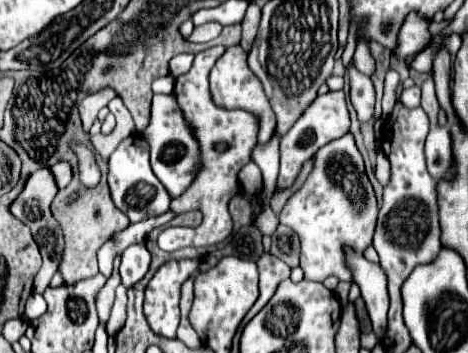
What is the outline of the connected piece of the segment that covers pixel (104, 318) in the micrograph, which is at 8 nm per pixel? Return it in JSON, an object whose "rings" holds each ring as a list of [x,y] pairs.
{"rings":[[[119,264],[113,266],[113,274],[107,278],[105,286],[99,290],[99,298],[97,298],[97,314],[99,314],[99,322],[103,326],[107,326],[109,322],[109,316],[111,316],[111,308],[113,308],[113,302],[115,302],[115,290],[117,286],[121,284],[121,278],[119,278]]]}

